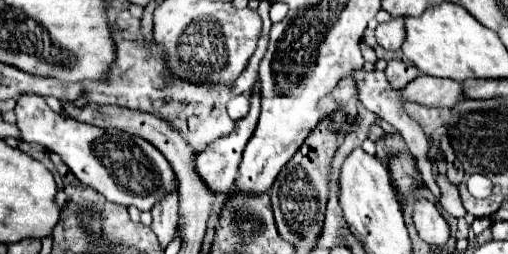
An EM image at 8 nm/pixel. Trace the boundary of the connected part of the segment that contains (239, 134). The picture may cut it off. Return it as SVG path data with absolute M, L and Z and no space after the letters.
M255 83L253 89L251 89L251 93L253 93L253 99L251 99L251 105L249 105L249 113L235 123L235 129L233 129L229 135L225 135L225 137L221 137L221 139L213 141L211 145L207 145L207 147L197 155L197 159L195 159L197 173L201 175L201 179L205 179L205 183L209 183L209 189L213 189L215 193L227 193L227 191L233 187L235 175L237 175L237 169L239 169L239 163L241 163L243 149L245 149L249 137L251 137L253 131L255 131L255 125L257 125L257 119L259 119L259 107L261 107L261 103L259 103L261 85Z

